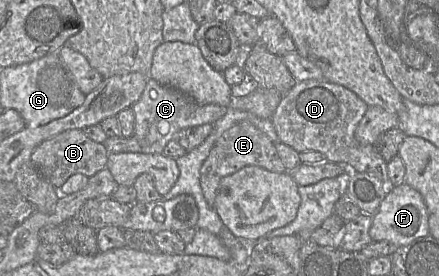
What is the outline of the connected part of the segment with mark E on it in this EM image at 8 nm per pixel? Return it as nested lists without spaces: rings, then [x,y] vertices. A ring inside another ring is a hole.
[[[248,121],[234,124],[215,142],[200,169],[200,185],[206,201],[214,206],[220,180],[246,166],[258,166],[275,173],[286,170],[275,147],[275,142],[265,132]]]

